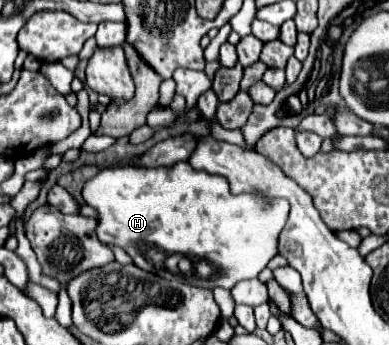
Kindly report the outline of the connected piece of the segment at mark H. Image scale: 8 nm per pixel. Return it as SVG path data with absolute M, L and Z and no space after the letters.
M181 161L173 167L157 167L157 169L141 169L141 167L111 167L103 169L83 187L83 199L87 205L95 207L101 215L97 225L97 237L105 245L117 245L125 249L133 263L143 271L163 275L165 279L175 279L175 273L161 267L161 255L179 253L187 257L199 257L209 261L215 267L215 275L209 279L197 279L195 285L199 287L223 287L233 289L235 283L243 279L257 277L267 263L279 253L277 241L279 233L289 215L289 203L283 199L267 199L259 193L239 193L233 195L229 191L227 179L219 175L207 175L205 171L195 171L189 163Z

